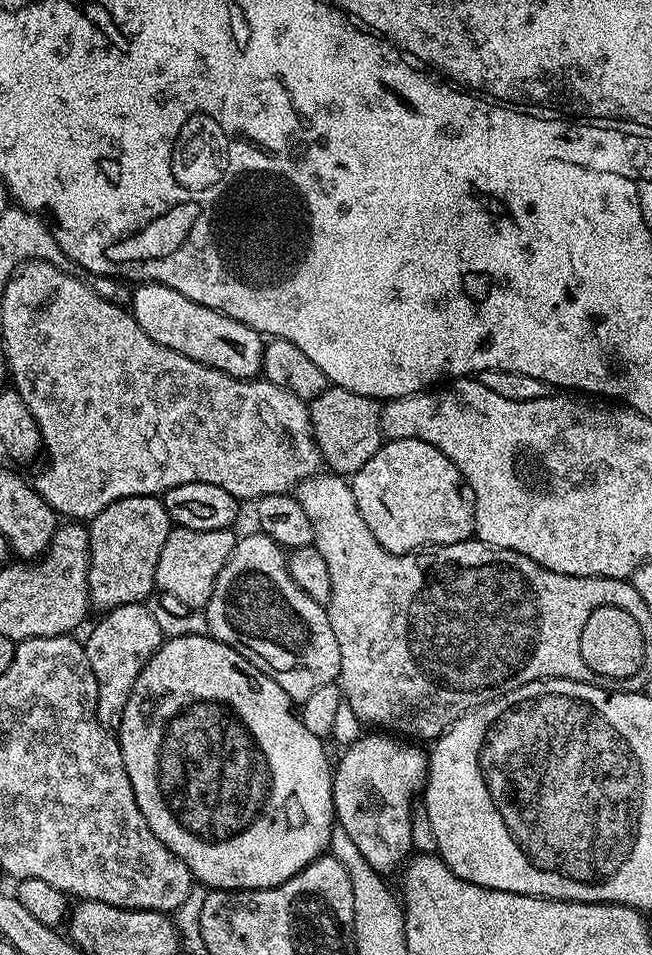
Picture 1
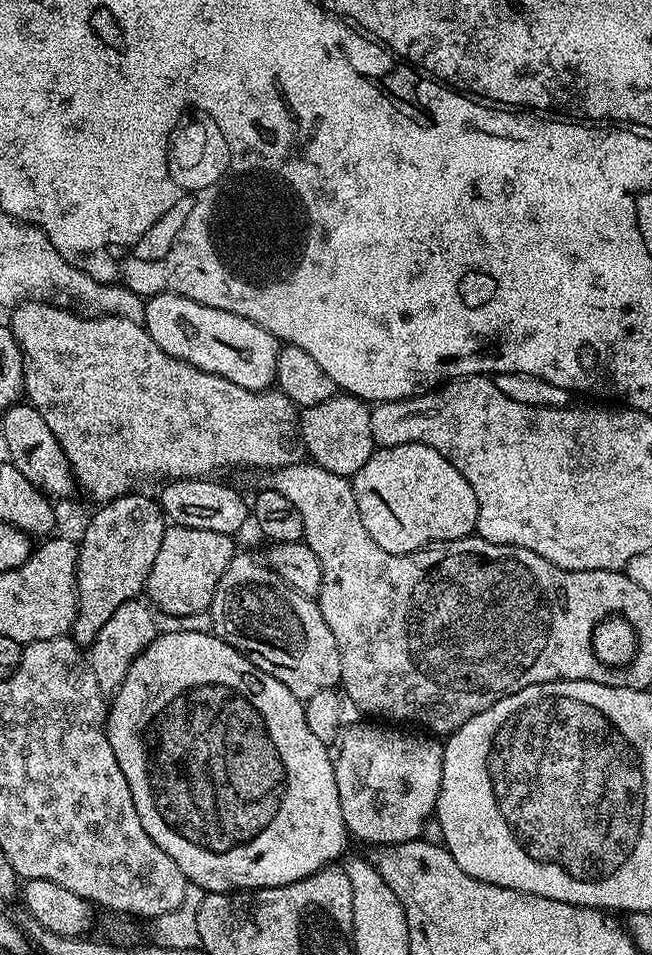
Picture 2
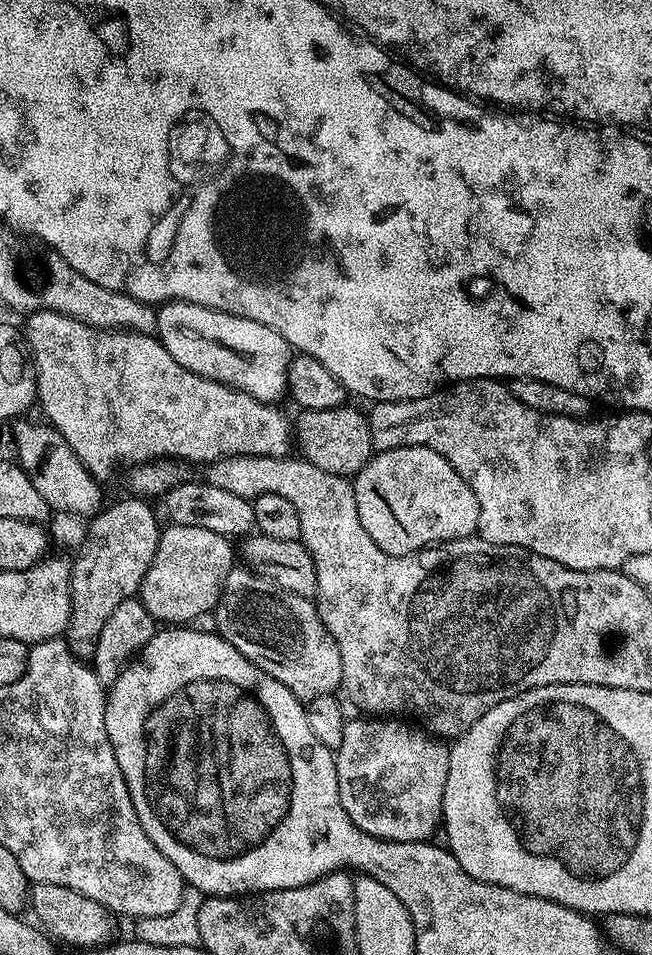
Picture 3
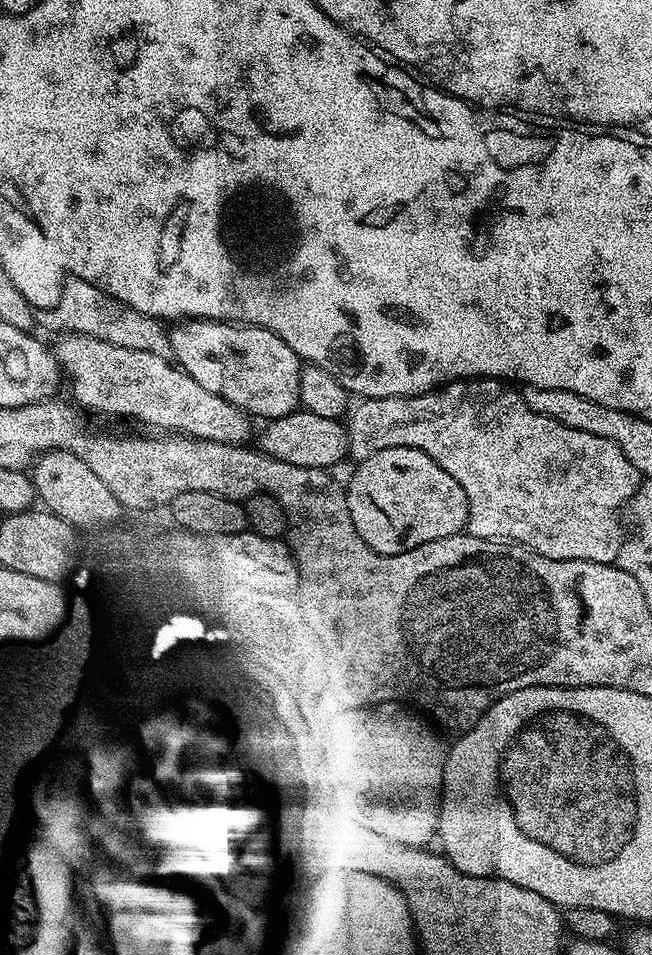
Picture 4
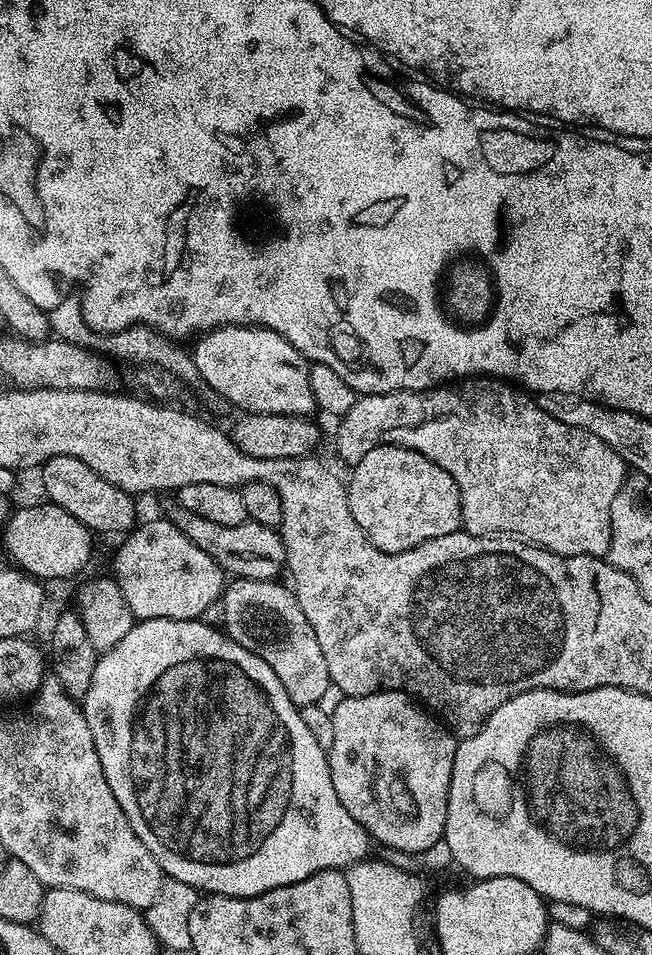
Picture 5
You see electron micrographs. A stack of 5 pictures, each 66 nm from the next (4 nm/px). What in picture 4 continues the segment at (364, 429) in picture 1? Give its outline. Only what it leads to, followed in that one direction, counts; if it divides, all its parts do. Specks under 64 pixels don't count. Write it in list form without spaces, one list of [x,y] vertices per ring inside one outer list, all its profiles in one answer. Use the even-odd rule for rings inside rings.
[[[297,410],[285,416],[269,419],[265,424],[268,425],[260,432],[259,451],[282,462],[290,462],[294,466],[332,470],[343,456],[349,455],[348,429],[340,420],[322,418],[319,414]]]

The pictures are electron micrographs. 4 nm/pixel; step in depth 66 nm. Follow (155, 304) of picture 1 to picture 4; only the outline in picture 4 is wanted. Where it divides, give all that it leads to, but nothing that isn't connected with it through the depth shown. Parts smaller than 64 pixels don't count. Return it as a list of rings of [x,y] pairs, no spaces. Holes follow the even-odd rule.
[[[185,318],[171,329],[172,356],[175,363],[184,369],[194,382],[206,386],[212,394],[226,398],[231,404],[244,409],[245,412],[263,418],[285,416],[297,411],[300,403],[300,370],[302,361],[282,338],[275,336],[269,328],[241,326],[236,322],[221,322],[218,320],[197,320]]]

